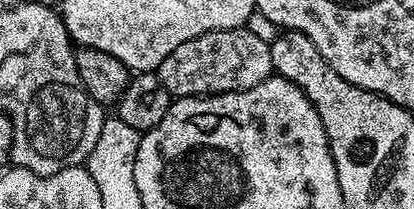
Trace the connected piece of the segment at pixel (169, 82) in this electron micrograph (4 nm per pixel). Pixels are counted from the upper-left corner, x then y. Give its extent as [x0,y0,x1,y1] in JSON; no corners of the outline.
[158,27,273,96]

